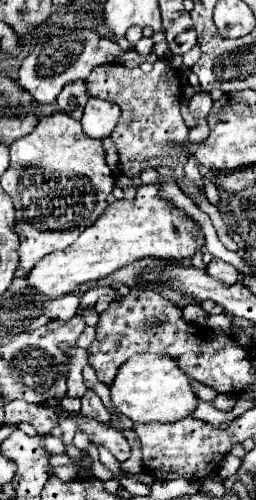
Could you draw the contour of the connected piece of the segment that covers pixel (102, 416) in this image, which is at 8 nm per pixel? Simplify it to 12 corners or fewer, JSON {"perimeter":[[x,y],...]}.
{"perimeter":[[87,390],[81,396],[81,412],[109,424],[111,412],[101,398]]}

